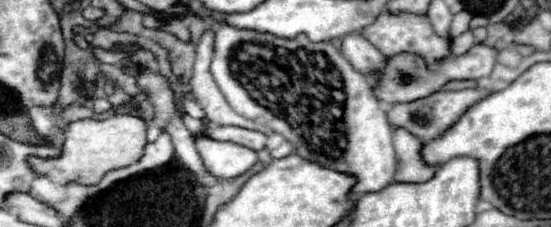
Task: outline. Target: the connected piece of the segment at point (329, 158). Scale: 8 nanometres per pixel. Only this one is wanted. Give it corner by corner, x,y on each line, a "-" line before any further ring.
220,25
214,39
212,75
236,113
246,119
264,119
272,131
294,145
294,151
302,159
354,177
356,183
350,189
350,195
382,191
394,181
394,129
388,123
380,101
372,95
368,77
356,71
332,43
312,43
306,35
298,35
296,39
276,39
268,33
236,31
234,27

